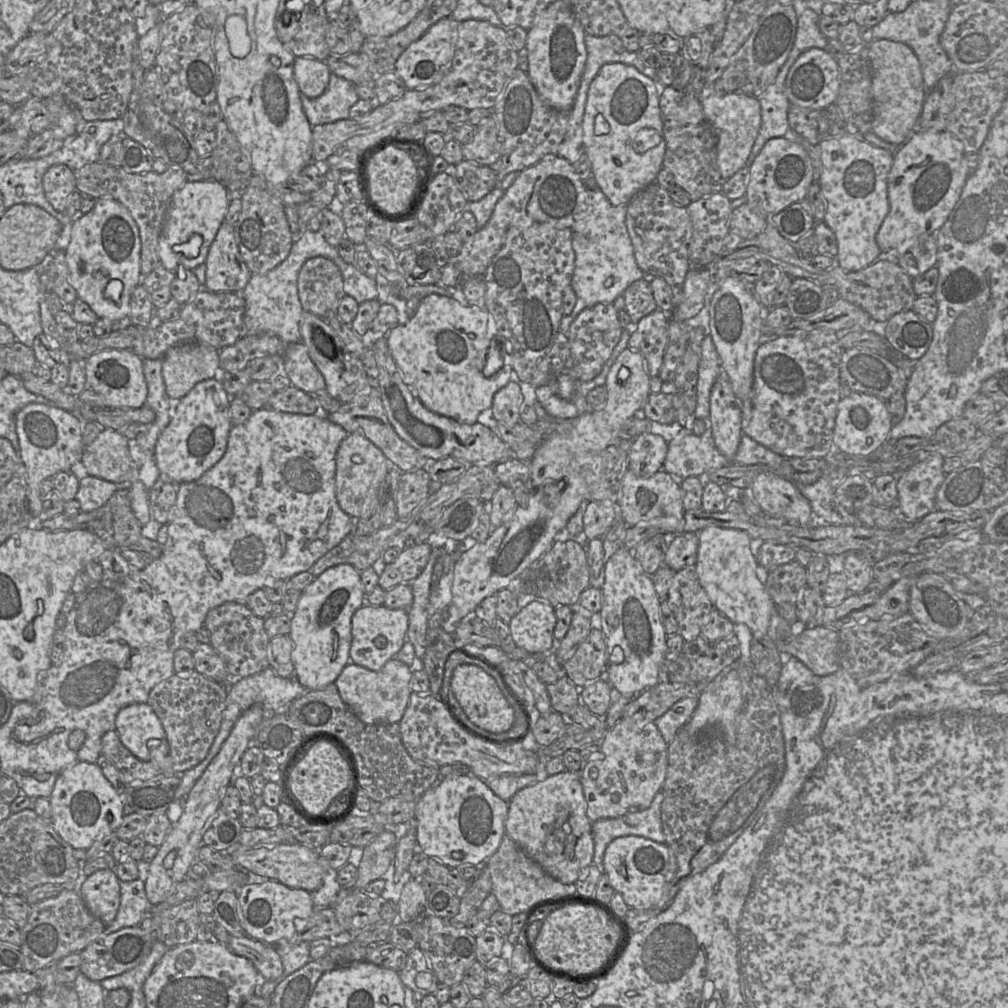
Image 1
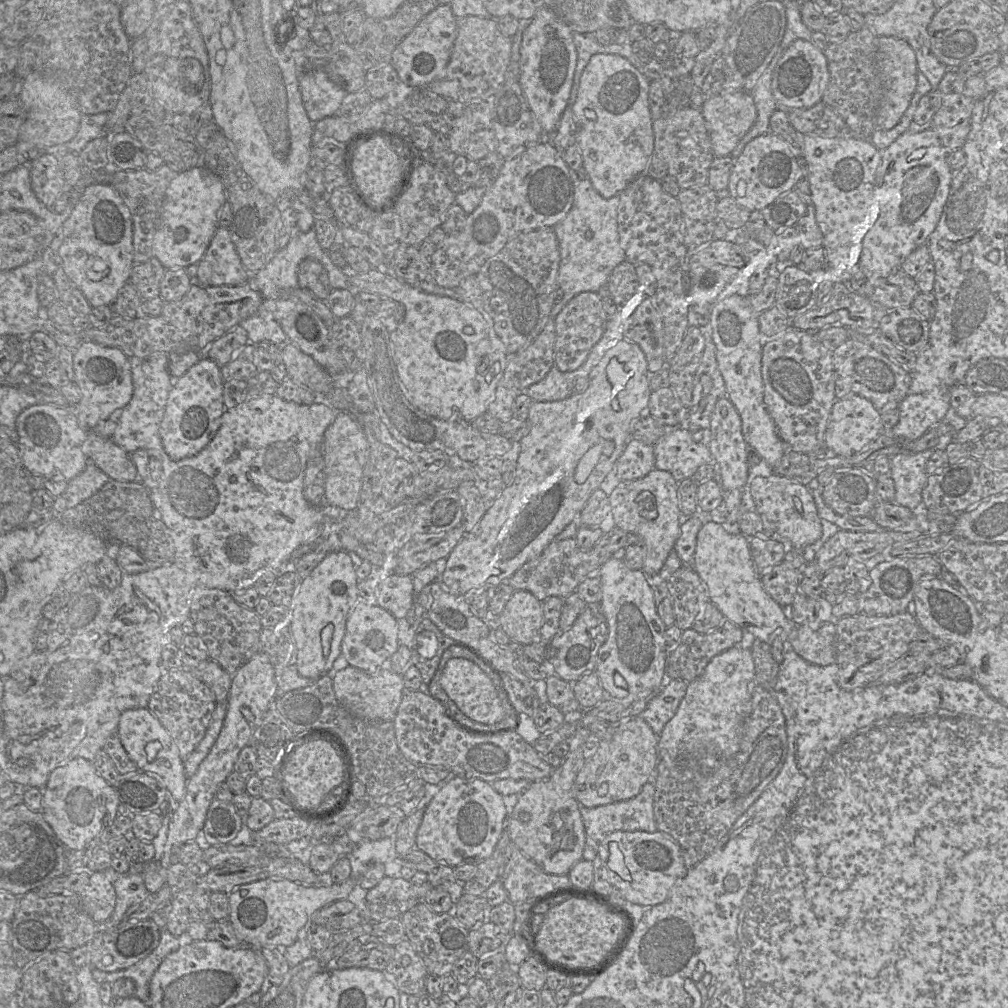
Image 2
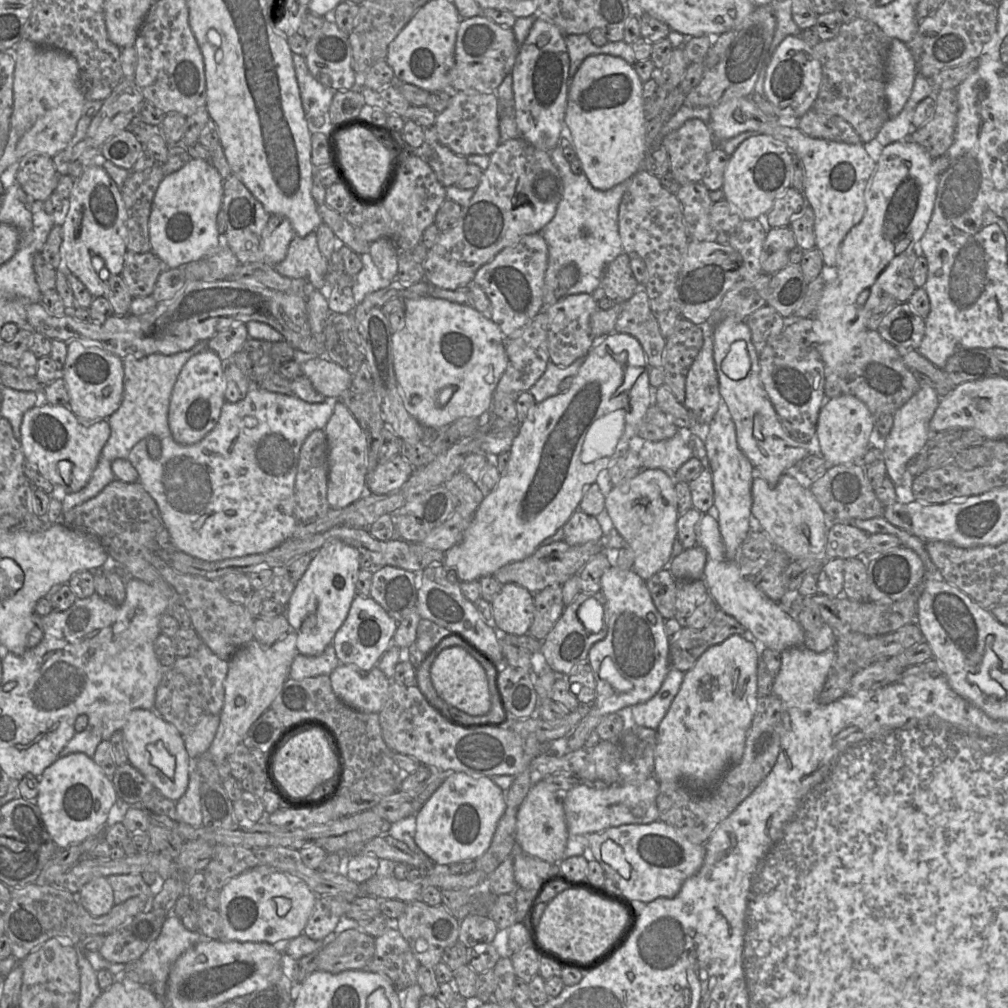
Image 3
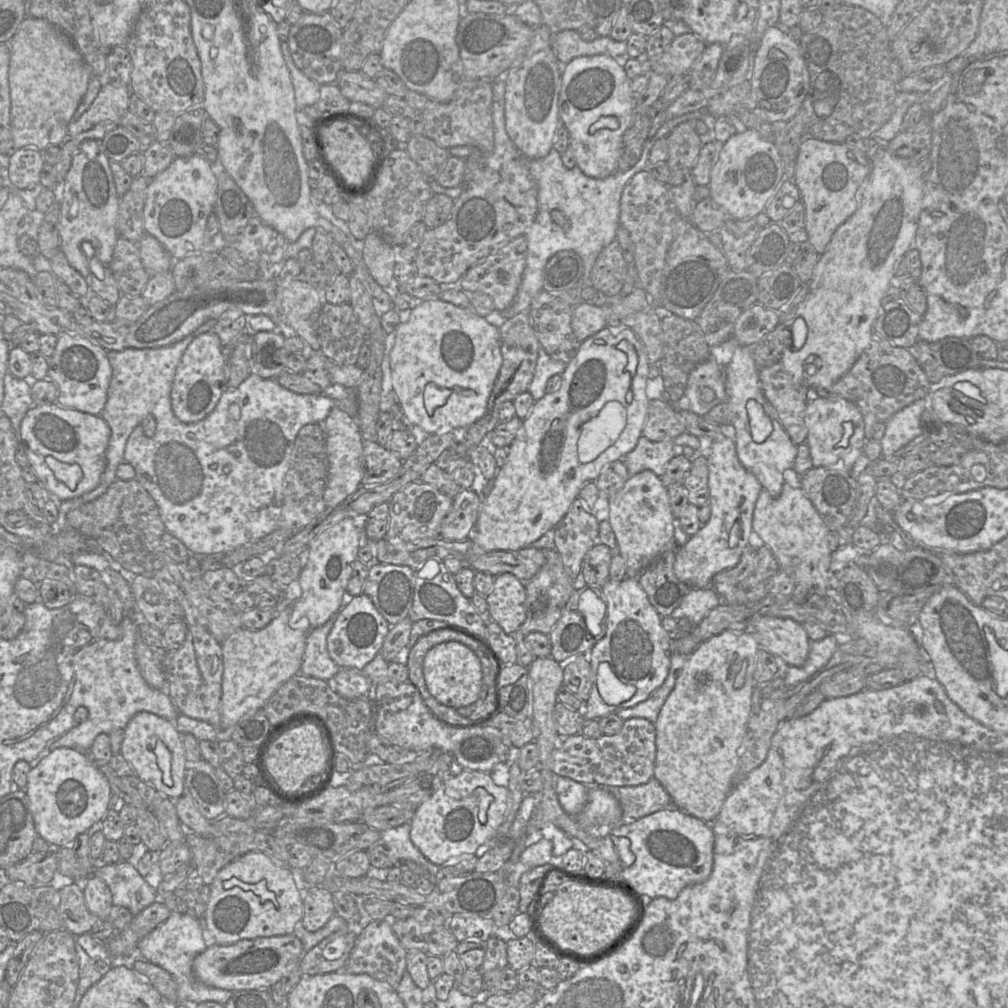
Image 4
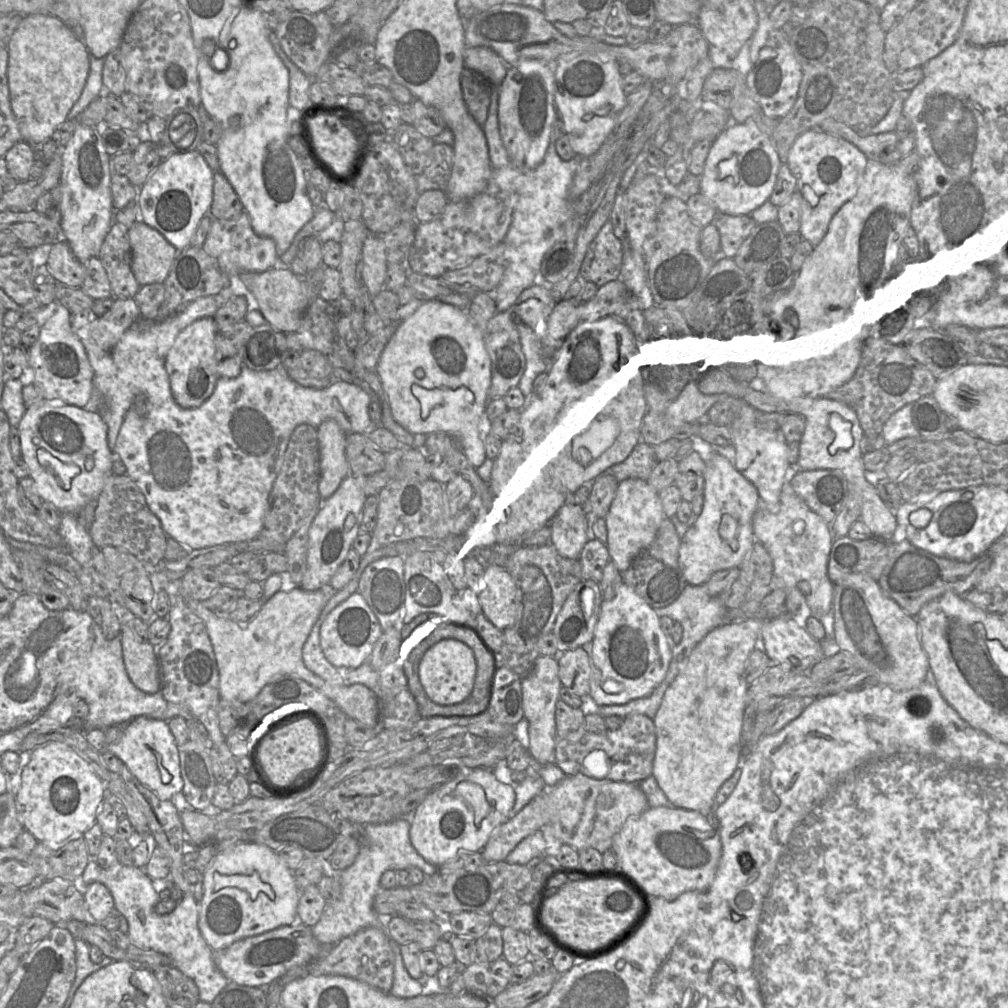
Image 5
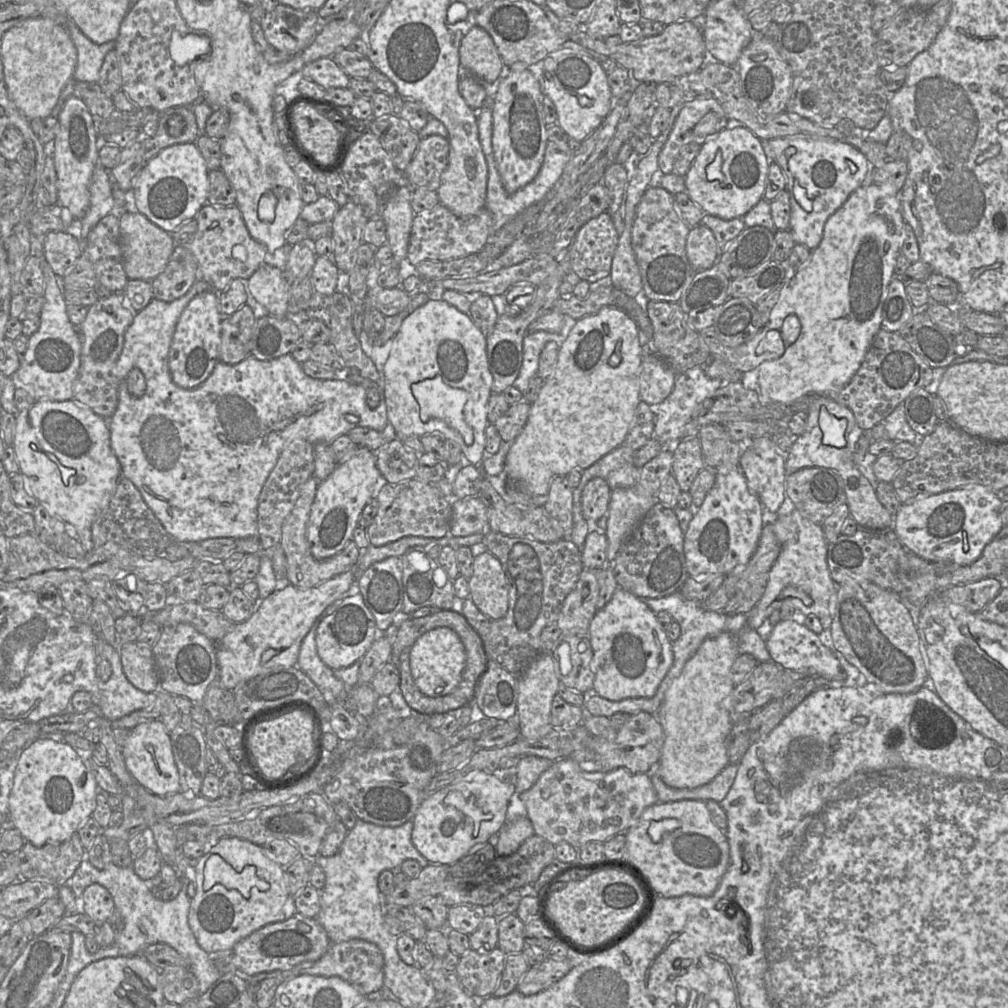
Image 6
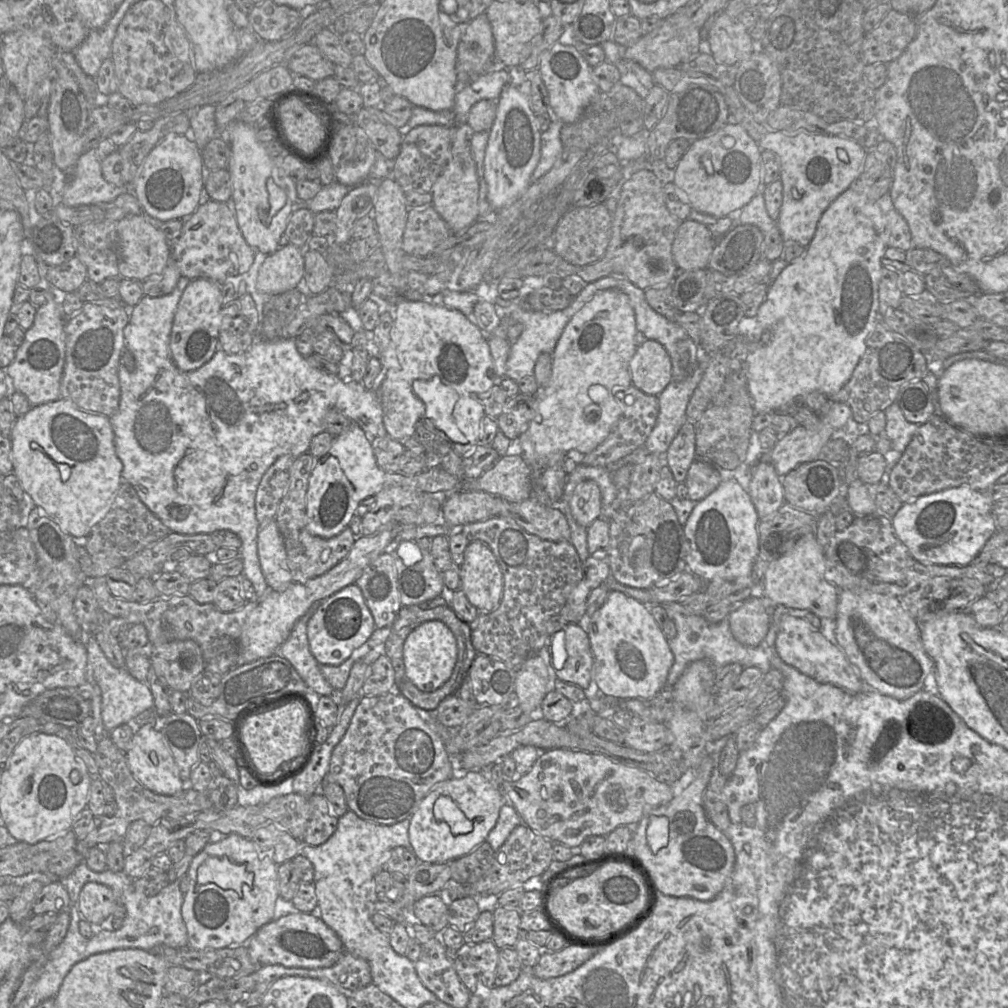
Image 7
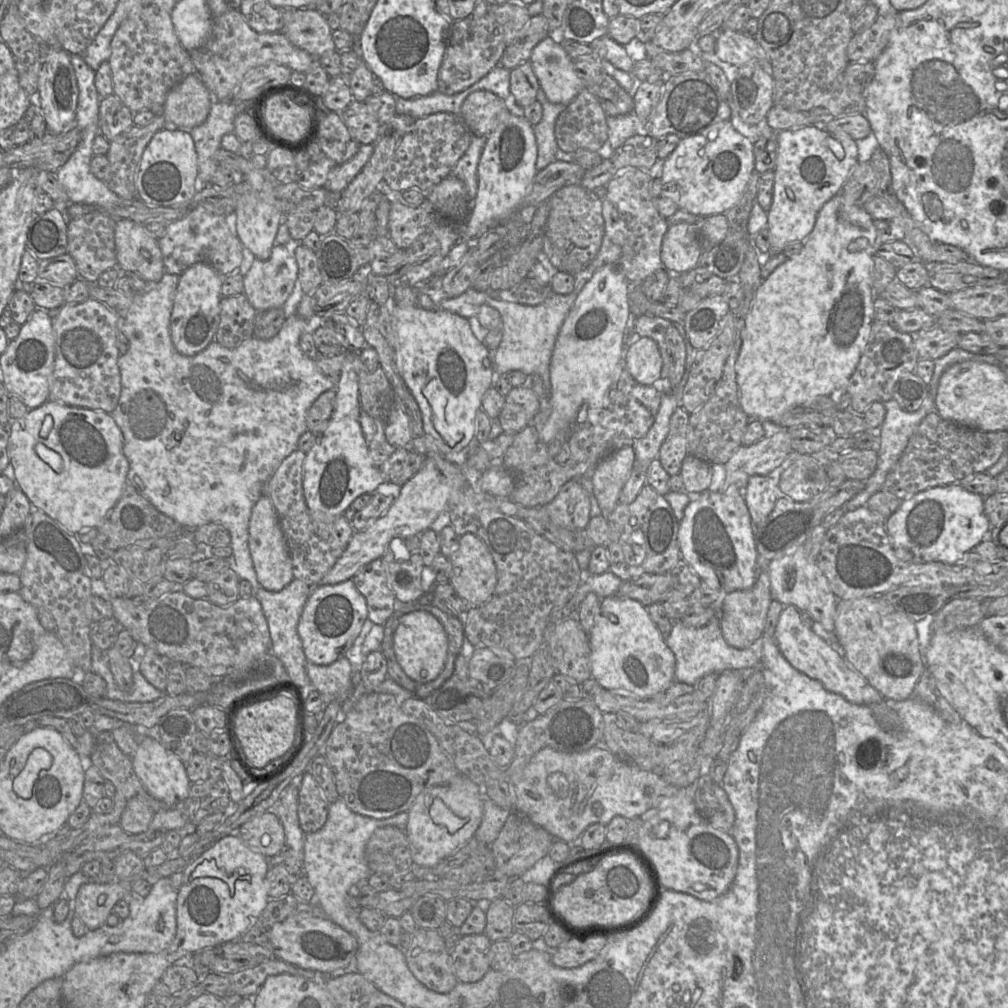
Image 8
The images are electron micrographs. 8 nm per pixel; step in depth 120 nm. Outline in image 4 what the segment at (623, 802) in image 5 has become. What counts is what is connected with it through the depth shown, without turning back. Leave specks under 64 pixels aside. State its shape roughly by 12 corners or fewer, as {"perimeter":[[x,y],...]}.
{"perimeter":[[588,786],[575,820],[605,837],[624,824],[620,803],[607,786]]}

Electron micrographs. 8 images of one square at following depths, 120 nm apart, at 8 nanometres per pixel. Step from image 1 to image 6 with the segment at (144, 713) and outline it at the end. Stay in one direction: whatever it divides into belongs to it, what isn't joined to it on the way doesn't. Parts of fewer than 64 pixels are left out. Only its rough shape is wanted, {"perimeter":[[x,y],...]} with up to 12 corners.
{"perimeter":[[161,719],[133,727],[121,748],[131,776],[159,796],[180,791]]}

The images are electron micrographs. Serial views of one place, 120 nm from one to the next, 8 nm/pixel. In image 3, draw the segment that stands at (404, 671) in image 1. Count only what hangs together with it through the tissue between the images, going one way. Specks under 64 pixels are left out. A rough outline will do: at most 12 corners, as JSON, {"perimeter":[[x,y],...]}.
{"perimeter":[[340,664],[329,678],[338,699],[379,713],[390,679],[378,667]]}

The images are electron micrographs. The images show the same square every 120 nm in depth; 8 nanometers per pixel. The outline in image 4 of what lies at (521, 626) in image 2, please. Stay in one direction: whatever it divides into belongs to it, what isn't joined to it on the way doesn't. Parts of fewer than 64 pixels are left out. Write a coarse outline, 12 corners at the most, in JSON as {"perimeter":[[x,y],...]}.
{"perimeter":[[510,573],[484,596],[507,634],[526,619],[526,588]]}

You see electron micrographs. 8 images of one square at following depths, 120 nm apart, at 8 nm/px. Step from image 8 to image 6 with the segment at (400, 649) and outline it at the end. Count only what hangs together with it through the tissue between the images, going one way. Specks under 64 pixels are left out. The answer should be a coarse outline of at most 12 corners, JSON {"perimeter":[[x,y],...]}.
{"perimeter":[[437,627],[410,650],[416,687],[449,694],[466,663],[457,633]]}

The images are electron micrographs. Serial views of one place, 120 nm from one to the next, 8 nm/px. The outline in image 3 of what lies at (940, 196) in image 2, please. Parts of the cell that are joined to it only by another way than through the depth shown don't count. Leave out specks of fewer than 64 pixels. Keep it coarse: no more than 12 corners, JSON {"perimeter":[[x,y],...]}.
{"perimeter":[[921,145],[883,147],[864,217],[811,317],[826,375],[919,248],[938,177]]}

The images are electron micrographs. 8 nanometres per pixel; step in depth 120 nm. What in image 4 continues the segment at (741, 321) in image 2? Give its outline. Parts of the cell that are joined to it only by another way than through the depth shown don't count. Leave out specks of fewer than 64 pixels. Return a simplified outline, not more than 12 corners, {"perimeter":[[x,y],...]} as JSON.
{"perimeter":[[747,346],[724,368],[737,457],[771,497],[797,445]]}

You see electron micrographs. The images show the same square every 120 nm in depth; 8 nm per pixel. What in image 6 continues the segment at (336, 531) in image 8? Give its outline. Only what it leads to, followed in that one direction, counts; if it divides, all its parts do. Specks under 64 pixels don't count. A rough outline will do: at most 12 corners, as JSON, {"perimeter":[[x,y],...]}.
{"perimeter":[[319,481],[305,482],[282,527],[286,577],[316,587],[352,569],[353,540],[330,558],[312,555],[306,530]]}

